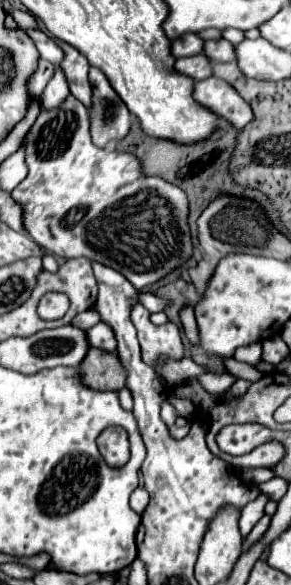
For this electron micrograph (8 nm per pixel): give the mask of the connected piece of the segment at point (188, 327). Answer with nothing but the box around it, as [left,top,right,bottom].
[180,305,198,341]

